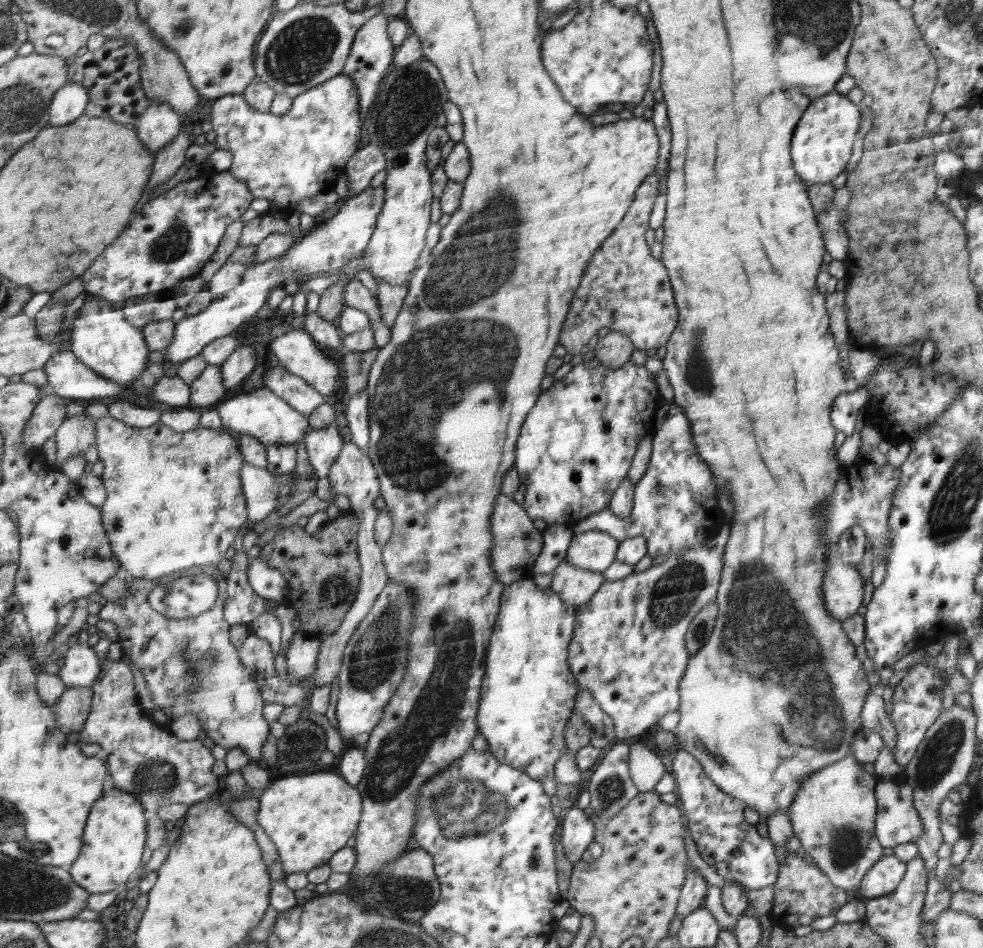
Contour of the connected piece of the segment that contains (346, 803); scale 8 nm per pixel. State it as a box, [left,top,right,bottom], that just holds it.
[257,772,362,875]

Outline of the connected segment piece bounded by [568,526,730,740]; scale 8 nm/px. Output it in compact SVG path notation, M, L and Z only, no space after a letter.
M726 526L723 530L720 530L720 534L716 534L713 546L701 547L696 546L680 553L672 555L664 564L656 564L651 568L648 568L645 572L634 573L628 570L627 575L622 579L615 581L605 580L602 588L598 593L585 605L580 605L577 610L575 632L571 638L569 646L569 662L571 664L571 671L575 674L575 679L578 681L579 688L588 689L594 697L596 704L602 708L603 712L612 718L615 726L616 738L630 738L630 736L636 736L640 732L644 732L646 728L650 728L652 724L656 724L660 720L661 716L664 716L667 712L678 710L681 704L680 684L687 672L687 666L691 662L691 657L688 650L686 650L685 636L688 632L688 627L694 615L704 606L708 606L710 602L718 600L718 582L720 579L720 570L725 568L725 556L726 556L726 544L730 538L729 526Z

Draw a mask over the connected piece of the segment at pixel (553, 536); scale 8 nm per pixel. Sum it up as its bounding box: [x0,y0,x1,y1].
[532,523,574,578]

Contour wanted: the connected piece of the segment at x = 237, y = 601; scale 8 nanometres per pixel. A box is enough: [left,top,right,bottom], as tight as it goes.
[223,550,268,625]

